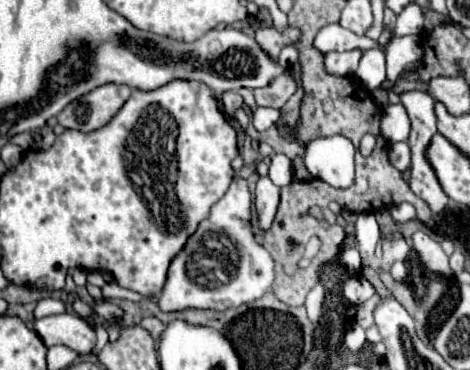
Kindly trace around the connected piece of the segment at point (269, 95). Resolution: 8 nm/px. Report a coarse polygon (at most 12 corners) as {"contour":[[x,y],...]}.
{"contour":[[293,72],[257,88],[257,106],[281,110],[295,94]]}

